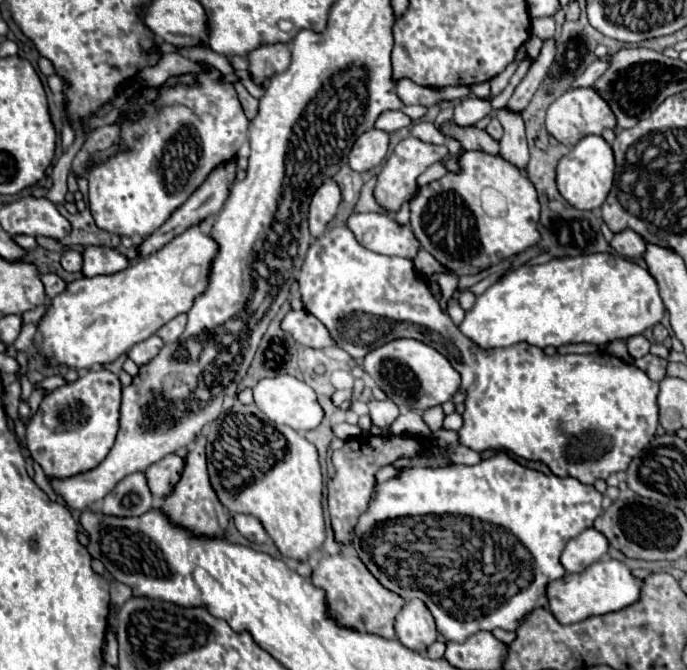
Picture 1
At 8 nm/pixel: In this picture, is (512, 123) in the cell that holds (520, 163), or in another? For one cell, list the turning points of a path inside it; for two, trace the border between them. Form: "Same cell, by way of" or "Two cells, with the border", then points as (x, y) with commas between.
Same cell, by way of (514, 143)

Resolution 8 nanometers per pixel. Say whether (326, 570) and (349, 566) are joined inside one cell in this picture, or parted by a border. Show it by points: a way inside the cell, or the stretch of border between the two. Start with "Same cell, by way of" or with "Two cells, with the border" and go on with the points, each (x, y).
Same cell, by way of (337, 568)

